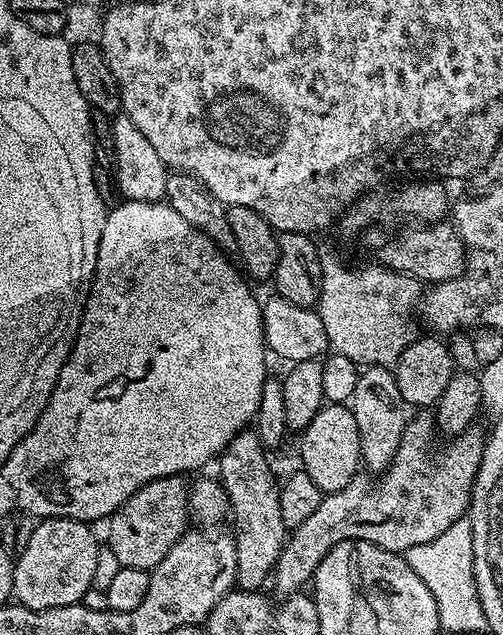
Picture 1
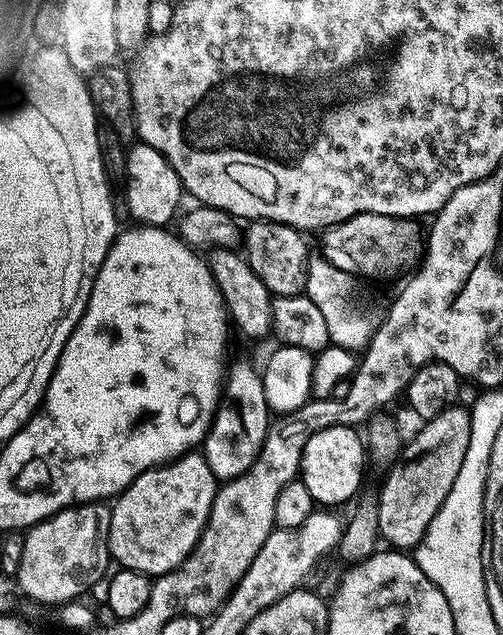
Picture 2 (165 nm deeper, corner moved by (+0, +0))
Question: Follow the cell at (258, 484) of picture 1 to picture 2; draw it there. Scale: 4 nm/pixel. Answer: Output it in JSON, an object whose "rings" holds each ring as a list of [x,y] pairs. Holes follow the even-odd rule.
{"rings":[[[236,360],[227,365],[222,380],[220,403],[208,426],[208,432],[202,441],[202,455],[217,478],[240,476],[258,458],[268,437],[270,409],[263,390],[261,369],[248,360]]]}

